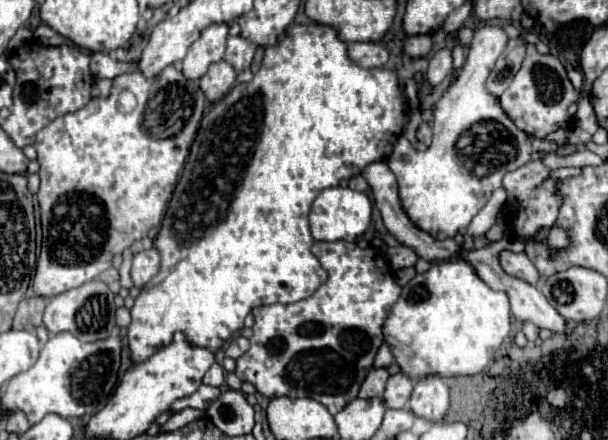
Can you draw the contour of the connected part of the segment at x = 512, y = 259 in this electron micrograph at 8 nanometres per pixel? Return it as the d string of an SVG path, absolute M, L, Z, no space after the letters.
M503 250L499 254L499 262L503 266L503 270L509 274L509 276L515 276L515 278L521 278L529 284L537 284L539 280L539 272L535 270L535 266L531 264L531 260L521 252L521 254L515 254L515 252L509 252L509 250Z

